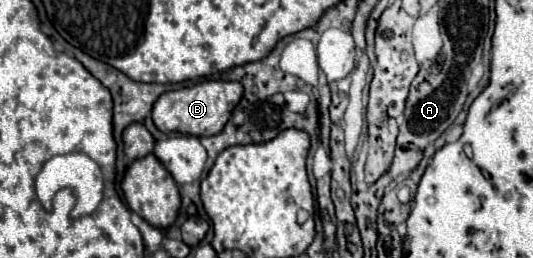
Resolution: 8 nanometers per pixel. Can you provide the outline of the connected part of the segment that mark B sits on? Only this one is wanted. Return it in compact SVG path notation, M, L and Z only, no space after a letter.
M203 81L193 87L167 91L153 109L153 123L163 133L185 133L195 137L211 137L223 131L235 105L243 97L243 87L237 81Z

